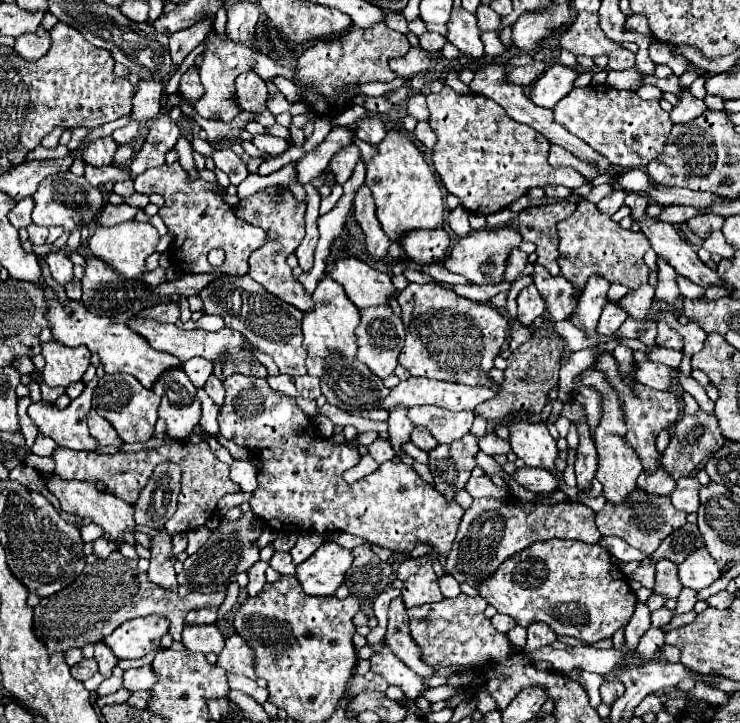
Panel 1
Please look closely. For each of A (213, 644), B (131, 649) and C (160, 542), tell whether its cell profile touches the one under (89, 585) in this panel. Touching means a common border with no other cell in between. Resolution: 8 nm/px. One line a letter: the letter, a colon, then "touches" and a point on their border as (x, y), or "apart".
A: touches (181, 632)
B: touches (141, 616)
C: touches (158, 585)

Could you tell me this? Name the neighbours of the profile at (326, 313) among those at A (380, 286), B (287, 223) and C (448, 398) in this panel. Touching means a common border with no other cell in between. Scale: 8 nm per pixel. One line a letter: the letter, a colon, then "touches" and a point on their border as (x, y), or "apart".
A: touches (343, 289)
B: touches (312, 304)
C: touches (383, 402)

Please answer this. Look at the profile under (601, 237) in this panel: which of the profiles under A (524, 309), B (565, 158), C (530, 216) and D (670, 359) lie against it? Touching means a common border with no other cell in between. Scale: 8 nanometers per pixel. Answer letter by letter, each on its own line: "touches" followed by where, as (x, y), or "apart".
A: apart
B: apart
C: touches (558, 237)
D: apart

